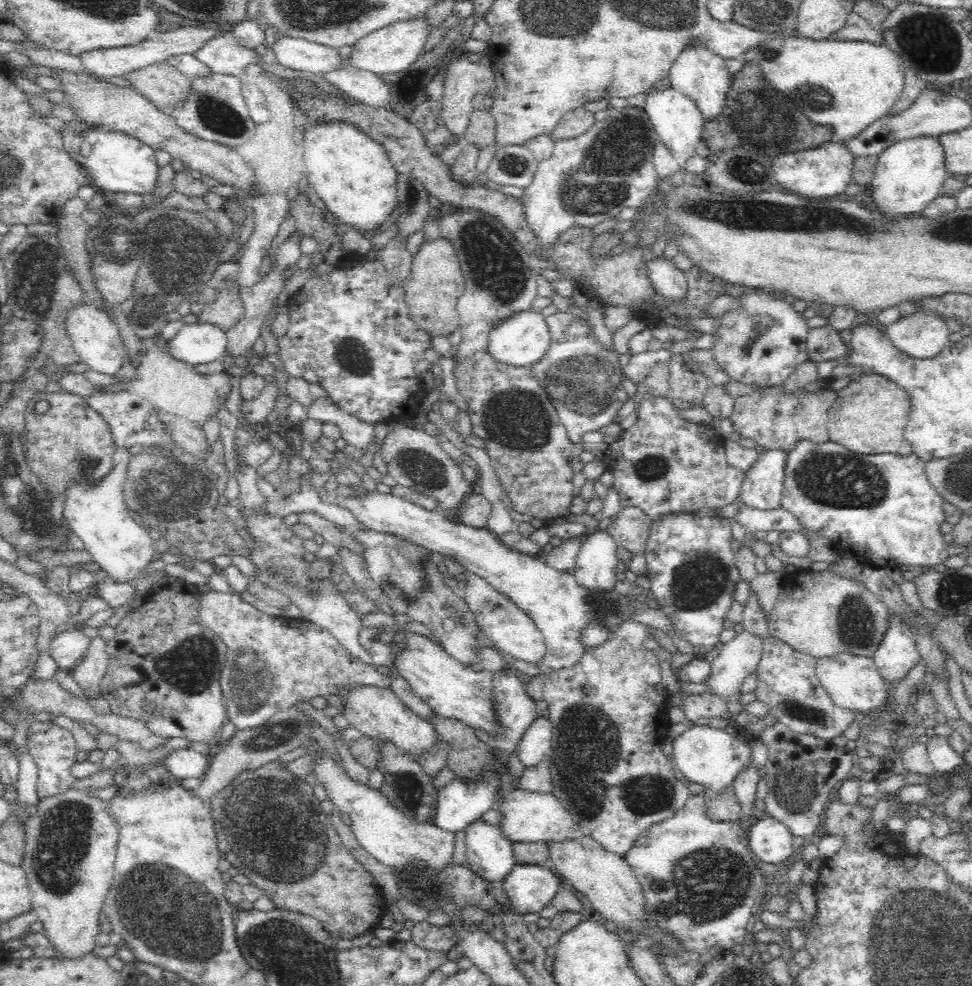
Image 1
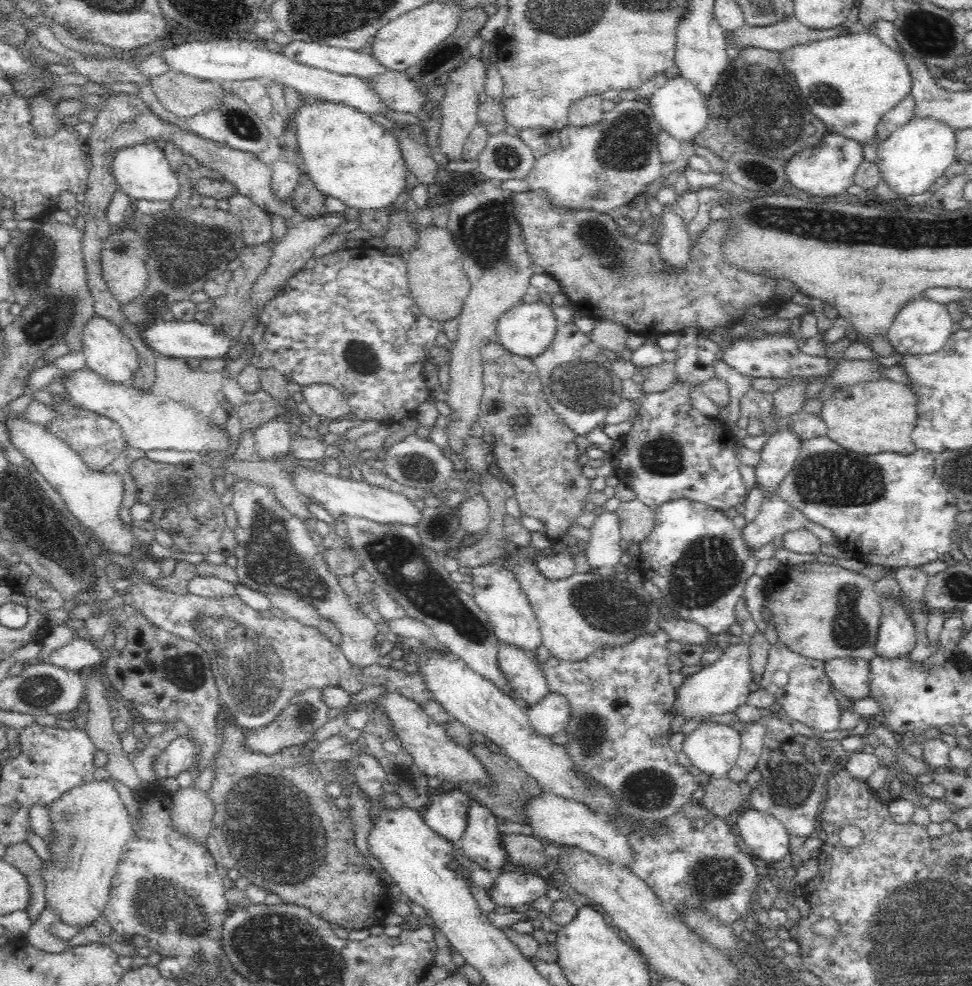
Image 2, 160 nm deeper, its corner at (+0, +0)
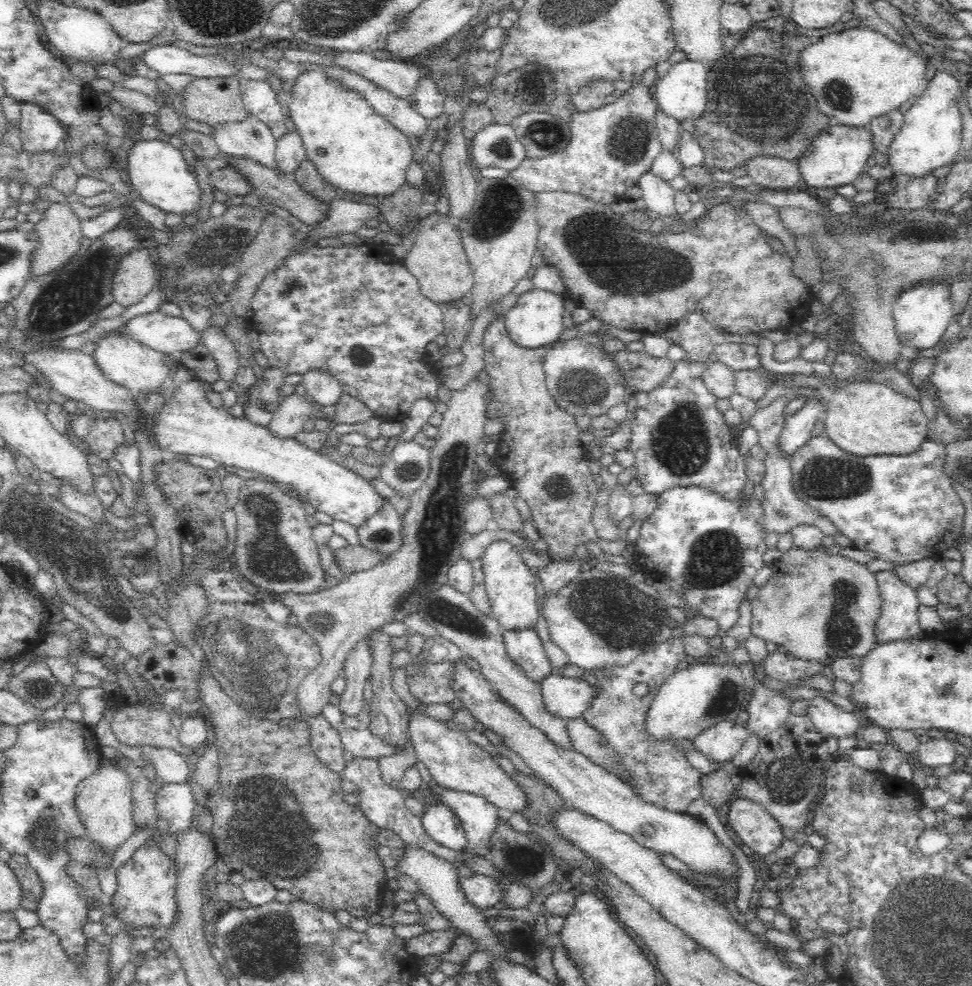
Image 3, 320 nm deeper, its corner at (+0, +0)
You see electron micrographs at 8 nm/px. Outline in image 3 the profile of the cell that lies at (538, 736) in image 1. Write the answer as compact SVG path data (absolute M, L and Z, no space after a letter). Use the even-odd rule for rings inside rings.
M556 674L546 676L541 681L541 686L546 708L566 721L582 716L588 702L598 694L598 689L582 679L565 678Z

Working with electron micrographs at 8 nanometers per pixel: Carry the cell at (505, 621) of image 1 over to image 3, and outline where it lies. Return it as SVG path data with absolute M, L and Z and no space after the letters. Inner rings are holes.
M502 538L500 541L490 542L482 555L482 570L484 574L483 586L485 587L488 601L494 617L502 631L524 631L534 628L538 620L537 597L539 588L538 580L528 565L522 561L522 549L512 541Z

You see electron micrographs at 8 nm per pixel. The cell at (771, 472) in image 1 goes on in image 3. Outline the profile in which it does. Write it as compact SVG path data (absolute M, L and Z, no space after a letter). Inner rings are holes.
M806 398L800 410L785 417L784 426L779 436L779 450L790 457L812 437L814 424L824 415L827 403L821 403L816 398Z

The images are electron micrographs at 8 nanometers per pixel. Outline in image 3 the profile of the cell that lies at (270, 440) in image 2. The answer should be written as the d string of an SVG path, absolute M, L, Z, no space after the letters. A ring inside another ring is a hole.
M294 392L283 396L272 414L271 421L267 427L272 434L282 438L300 437L304 435L304 423L318 413L313 409L312 402L316 403L311 396L298 395Z

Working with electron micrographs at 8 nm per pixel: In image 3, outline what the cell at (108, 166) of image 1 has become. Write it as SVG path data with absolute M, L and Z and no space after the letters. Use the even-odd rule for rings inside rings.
M160 139L140 140L128 153L128 176L133 190L138 190L142 201L166 212L182 216L197 214L201 207L202 190L197 176L184 161L183 152Z

